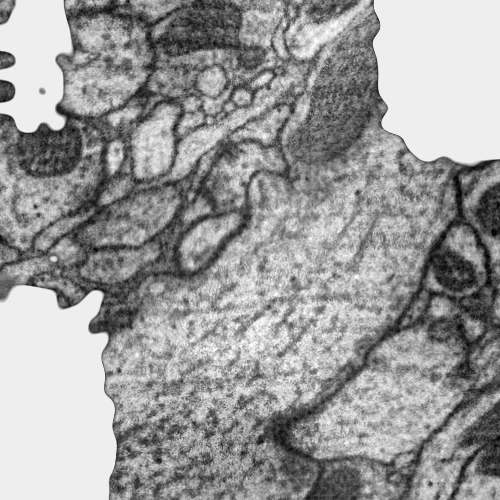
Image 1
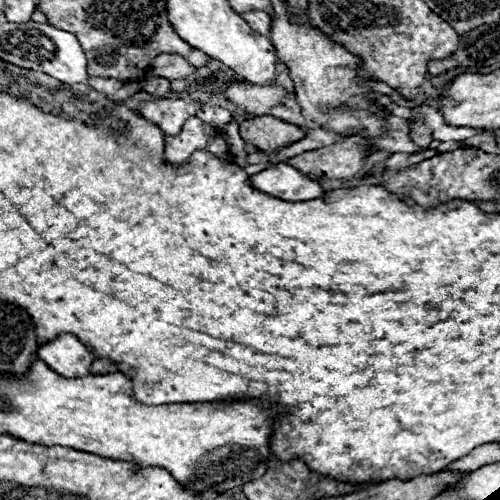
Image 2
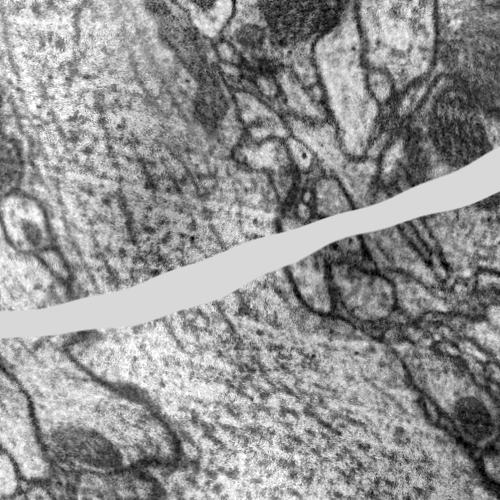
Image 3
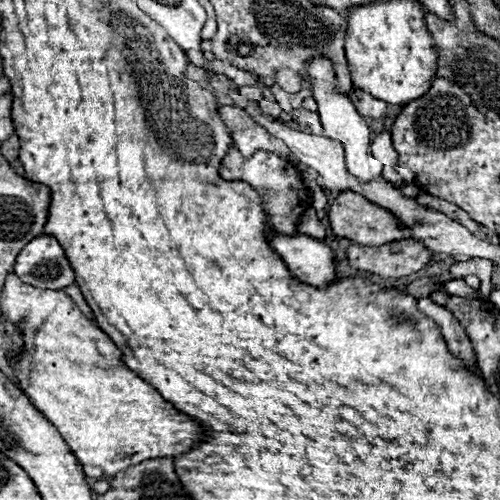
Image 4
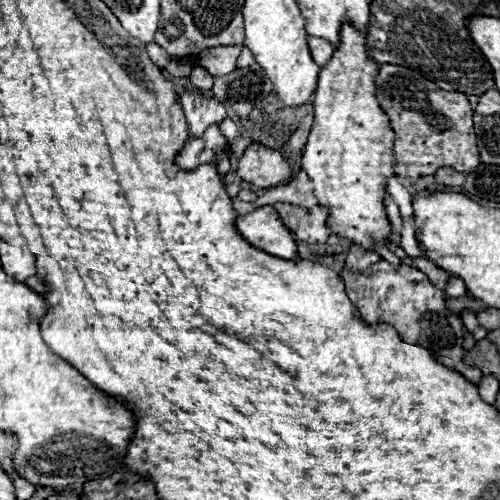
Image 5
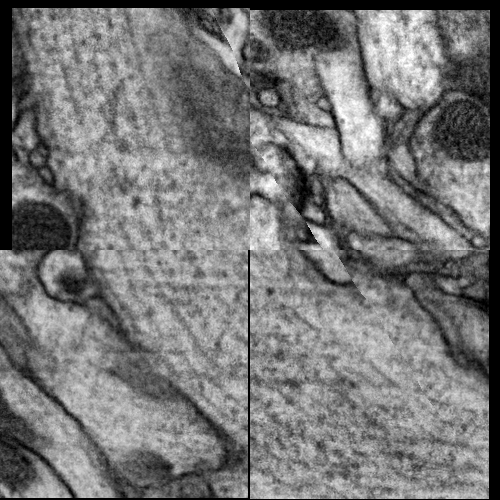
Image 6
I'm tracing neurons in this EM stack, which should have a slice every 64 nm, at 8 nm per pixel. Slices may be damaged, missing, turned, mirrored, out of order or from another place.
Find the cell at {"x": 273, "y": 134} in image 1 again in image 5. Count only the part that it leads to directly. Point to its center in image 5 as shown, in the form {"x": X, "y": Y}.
{"x": 200, "y": 115}

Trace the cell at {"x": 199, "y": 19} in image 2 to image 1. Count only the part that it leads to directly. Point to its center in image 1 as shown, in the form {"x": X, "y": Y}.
{"x": 153, "y": 148}

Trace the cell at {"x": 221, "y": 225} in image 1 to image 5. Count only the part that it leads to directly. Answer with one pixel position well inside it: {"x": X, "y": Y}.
{"x": 261, "y": 227}

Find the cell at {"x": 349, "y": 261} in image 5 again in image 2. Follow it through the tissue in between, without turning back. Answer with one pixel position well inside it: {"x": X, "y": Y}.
{"x": 400, "y": 160}

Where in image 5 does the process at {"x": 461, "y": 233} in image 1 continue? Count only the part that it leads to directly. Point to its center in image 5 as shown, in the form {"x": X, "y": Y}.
{"x": 18, "y": 258}

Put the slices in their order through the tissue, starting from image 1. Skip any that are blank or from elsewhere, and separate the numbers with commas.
1, 4, 6, 3, 2, 5

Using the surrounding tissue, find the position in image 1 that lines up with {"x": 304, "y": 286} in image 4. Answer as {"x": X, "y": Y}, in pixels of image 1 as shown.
{"x": 195, "y": 274}

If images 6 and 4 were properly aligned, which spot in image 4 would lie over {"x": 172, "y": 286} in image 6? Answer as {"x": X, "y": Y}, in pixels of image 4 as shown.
{"x": 143, "y": 284}

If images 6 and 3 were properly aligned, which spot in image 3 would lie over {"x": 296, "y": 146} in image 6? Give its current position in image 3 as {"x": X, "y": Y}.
{"x": 293, "y": 142}

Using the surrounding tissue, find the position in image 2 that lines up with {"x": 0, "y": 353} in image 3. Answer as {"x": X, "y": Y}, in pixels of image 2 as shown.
{"x": 107, "y": 450}

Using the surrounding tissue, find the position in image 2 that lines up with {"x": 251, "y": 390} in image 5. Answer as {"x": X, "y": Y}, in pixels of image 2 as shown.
{"x": 345, "y": 329}

